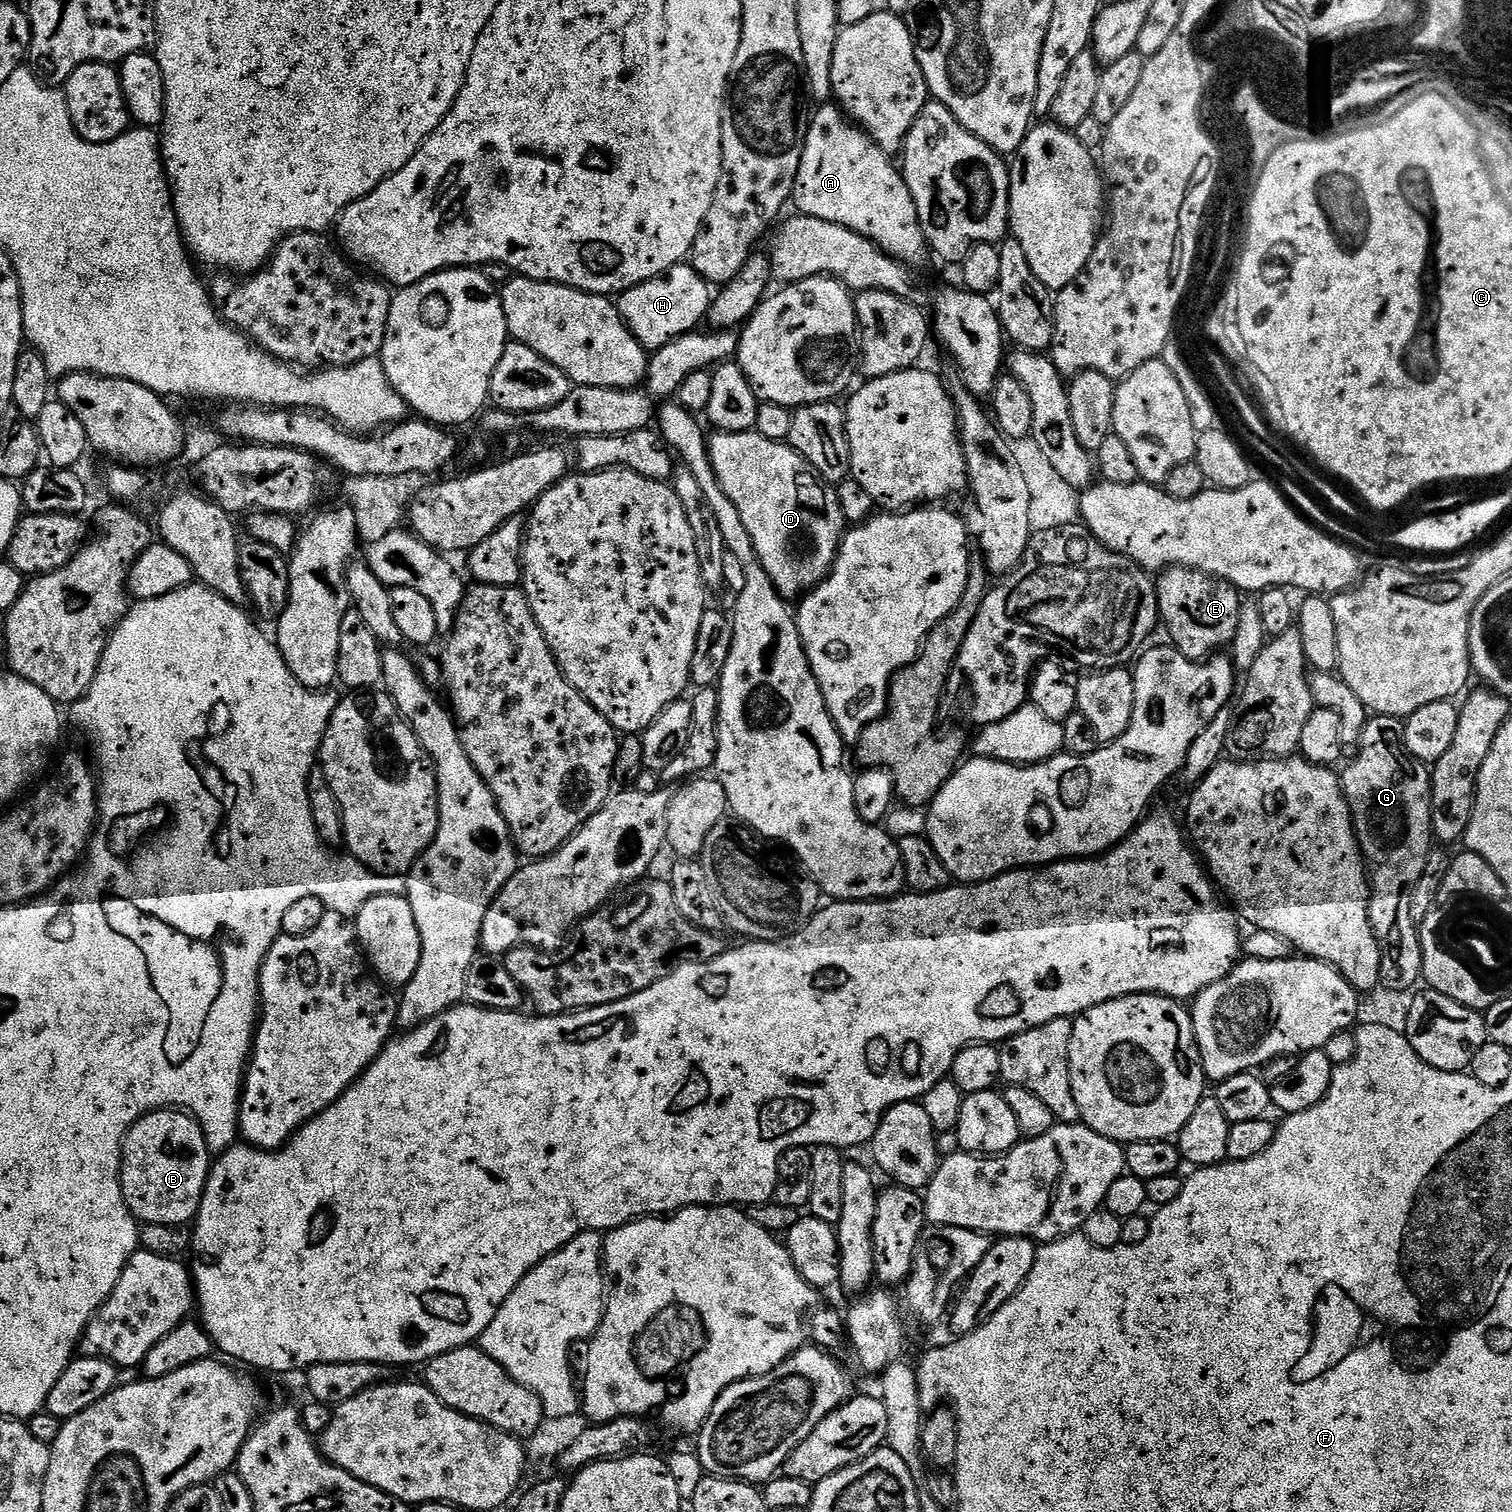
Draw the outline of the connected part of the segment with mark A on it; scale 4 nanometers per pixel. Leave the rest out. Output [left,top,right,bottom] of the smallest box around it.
[791,102,926,264]

